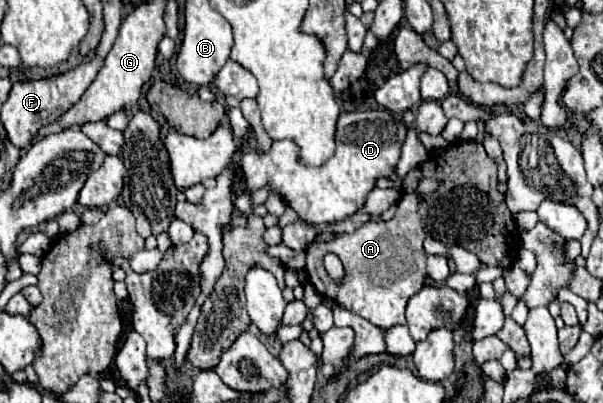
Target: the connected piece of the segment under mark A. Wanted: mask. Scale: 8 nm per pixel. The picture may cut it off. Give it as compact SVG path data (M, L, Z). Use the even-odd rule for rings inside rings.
M403 194L397 202L395 216L387 222L369 222L353 234L343 234L331 242L313 242L307 248L307 276L315 290L341 304L349 312L369 320L371 324L387 330L397 324L405 324L407 300L421 290L427 270L425 270L425 250L423 250L425 230L421 226L421 216L417 210L417 194ZM333 252L341 258L345 266L343 284L335 284L325 268L323 256Z

